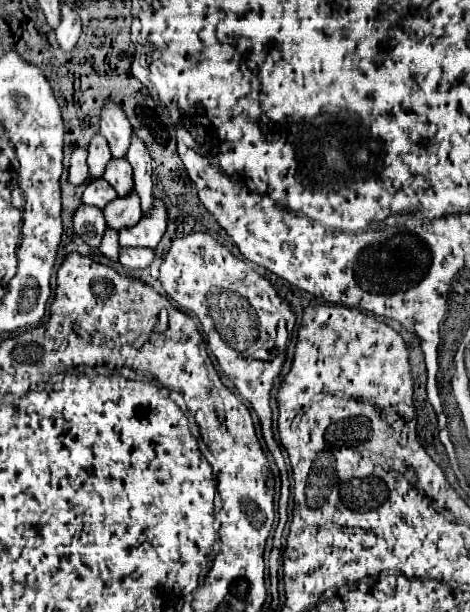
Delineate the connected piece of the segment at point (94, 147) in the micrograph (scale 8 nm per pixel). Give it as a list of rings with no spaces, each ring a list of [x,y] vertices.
[[[95,135],[91,139],[91,145],[89,145],[89,159],[87,159],[87,163],[89,163],[89,177],[91,179],[103,177],[105,167],[107,167],[109,161],[111,161],[111,153],[109,153],[109,145],[107,145],[105,137]]]

